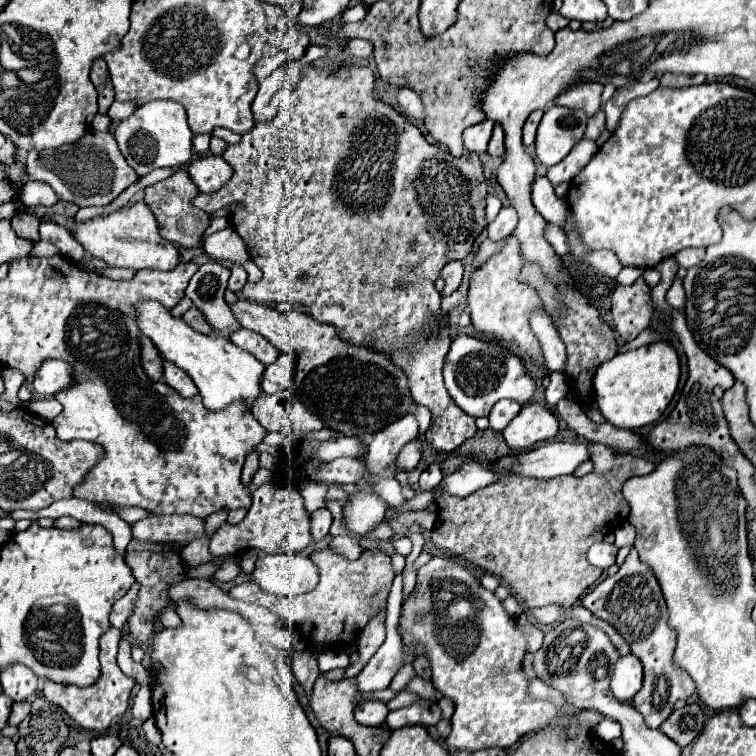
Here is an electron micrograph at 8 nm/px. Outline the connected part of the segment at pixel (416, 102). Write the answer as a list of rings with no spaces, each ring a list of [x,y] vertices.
[[[399,88],[397,90],[397,102],[399,102],[399,106],[405,110],[405,114],[409,118],[423,120],[423,104],[421,104],[421,98],[411,88]]]

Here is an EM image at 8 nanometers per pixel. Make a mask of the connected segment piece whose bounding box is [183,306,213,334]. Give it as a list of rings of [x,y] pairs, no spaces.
[[[189,308],[185,314],[183,314],[183,320],[187,320],[187,324],[191,324],[191,328],[195,328],[197,332],[201,332],[201,334],[211,334],[213,332],[213,328],[209,326],[209,322],[203,318],[203,314],[201,314],[201,310],[199,308]]]

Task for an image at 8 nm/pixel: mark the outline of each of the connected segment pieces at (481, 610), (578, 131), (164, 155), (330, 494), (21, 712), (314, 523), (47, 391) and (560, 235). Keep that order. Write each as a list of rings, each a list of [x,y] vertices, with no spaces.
[[[433,556],[423,568],[419,568],[417,586],[403,604],[399,634],[403,636],[403,642],[407,646],[415,648],[417,656],[423,652],[431,660],[431,680],[435,688],[455,702],[455,714],[451,718],[453,732],[447,738],[447,744],[451,748],[471,752],[488,746],[509,748],[521,736],[541,730],[561,716],[551,702],[531,700],[531,696],[527,696],[527,676],[521,670],[521,660],[527,648],[523,630],[505,612],[501,600],[497,600],[493,592],[485,590],[477,578],[473,578],[451,558]]]
[[[553,106],[545,112],[537,128],[537,158],[545,168],[561,162],[571,148],[583,138],[587,126],[587,114],[583,110],[571,110]]]
[[[151,100],[137,108],[127,120],[121,120],[113,132],[127,164],[137,172],[137,180],[147,176],[153,168],[187,166],[191,162],[193,132],[187,126],[185,108],[173,100]]]
[[[327,484],[327,496],[325,496],[325,500],[329,502],[329,500],[339,500],[339,502],[345,502],[347,498],[349,498],[349,494],[345,492],[345,490],[341,490],[341,486],[339,484]]]
[[[15,702],[13,704],[13,714],[11,714],[11,718],[9,718],[9,724],[11,726],[17,726],[25,716],[27,716],[27,702]]]
[[[319,508],[311,514],[311,536],[313,542],[319,542],[321,538],[325,538],[329,534],[329,526],[333,522],[333,516],[327,508]]]
[[[57,358],[45,360],[33,380],[33,388],[41,396],[55,396],[57,392],[61,392],[73,384],[75,384],[73,366],[65,360],[57,360]]]
[[[549,224],[549,232],[547,232],[547,240],[549,244],[555,248],[555,252],[559,256],[565,256],[565,254],[571,254],[571,248],[569,248],[569,242],[567,242],[567,236],[561,228]]]

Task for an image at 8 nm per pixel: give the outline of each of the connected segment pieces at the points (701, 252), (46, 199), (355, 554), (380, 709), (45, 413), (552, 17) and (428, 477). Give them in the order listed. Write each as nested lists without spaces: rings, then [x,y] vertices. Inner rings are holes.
[[[683,248],[681,252],[675,254],[675,260],[683,268],[691,268],[699,264],[705,258],[705,248]]]
[[[29,180],[21,188],[19,198],[27,206],[53,206],[59,202],[59,196],[51,190],[51,186],[43,184],[43,182],[35,182],[35,180]]]
[[[337,536],[337,538],[331,540],[329,546],[335,548],[337,554],[341,554],[341,556],[345,556],[349,560],[357,560],[361,556],[361,552],[363,552],[359,542],[355,538],[351,538],[351,536]]]
[[[365,700],[355,706],[355,720],[363,726],[381,726],[387,718],[389,708],[377,700]]]
[[[49,398],[49,400],[35,400],[35,402],[31,402],[29,410],[31,410],[35,416],[39,416],[39,418],[51,422],[51,420],[61,412],[61,404],[59,404],[55,398]]]
[[[553,11],[549,16],[547,16],[547,26],[549,26],[553,32],[557,32],[557,30],[565,28],[567,24],[569,24],[569,20],[567,20],[567,18],[563,18],[563,16],[561,16],[557,11]]]
[[[437,462],[429,464],[427,470],[421,472],[421,478],[419,478],[419,488],[421,490],[431,490],[435,486],[439,486],[443,480],[443,472],[441,472],[441,466]]]

